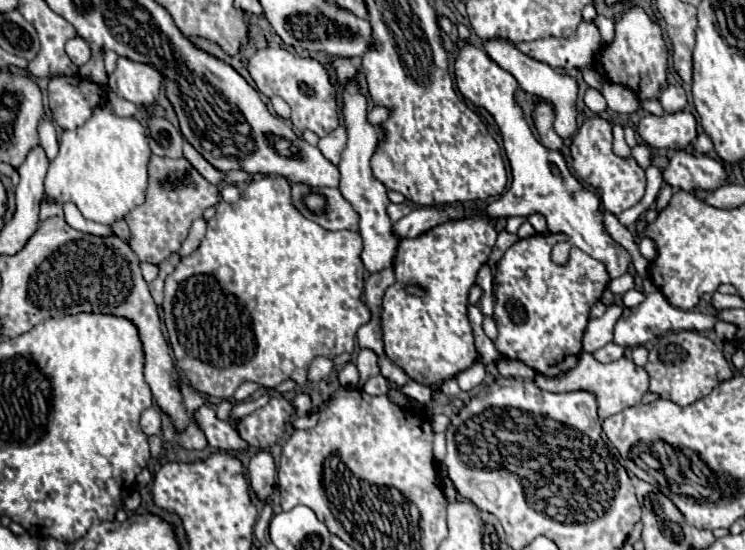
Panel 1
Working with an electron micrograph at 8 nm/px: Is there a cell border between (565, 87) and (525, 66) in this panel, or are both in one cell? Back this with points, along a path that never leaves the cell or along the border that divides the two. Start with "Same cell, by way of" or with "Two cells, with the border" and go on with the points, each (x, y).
Same cell, by way of (543, 78)

